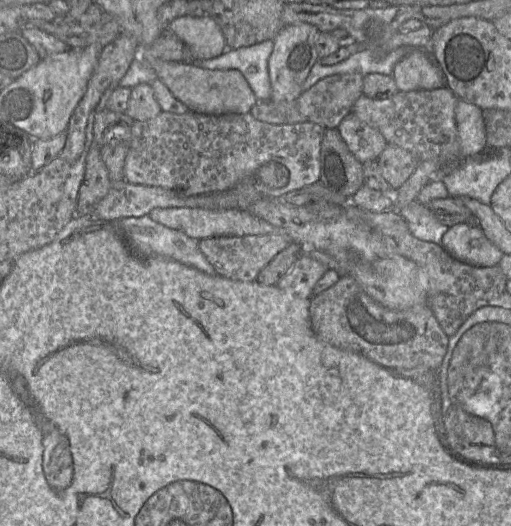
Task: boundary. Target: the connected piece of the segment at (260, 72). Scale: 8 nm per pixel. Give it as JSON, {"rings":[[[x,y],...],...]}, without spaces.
{"rings":[[[266,40],[251,46],[227,49],[217,57],[195,63],[198,63],[201,68],[208,70],[239,70],[246,78],[258,101],[269,101],[271,98],[271,84],[268,72],[268,60],[273,51],[273,41]]]}

